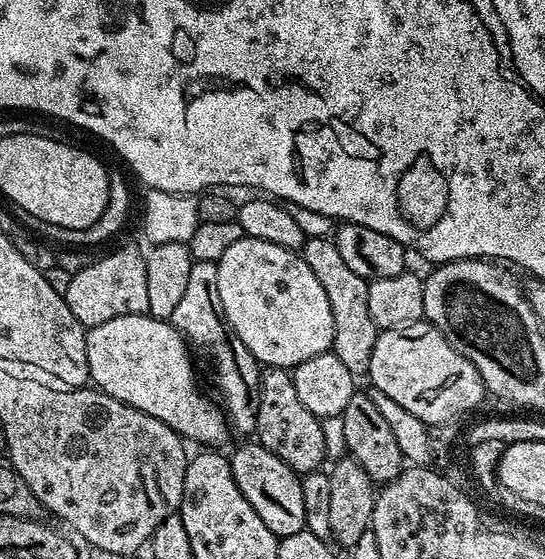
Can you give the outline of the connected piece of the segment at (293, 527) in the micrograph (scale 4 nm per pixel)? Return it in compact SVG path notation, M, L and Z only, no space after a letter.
M257 440L243 442L246 443L234 455L229 455L228 461L240 492L244 492L244 500L256 508L256 516L264 520L264 528L268 528L268 532L272 532L278 539L296 536L296 532L306 529L300 475L288 468L280 456L272 456L272 452L268 452L268 448L264 448Z

